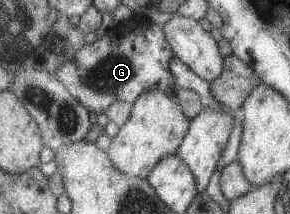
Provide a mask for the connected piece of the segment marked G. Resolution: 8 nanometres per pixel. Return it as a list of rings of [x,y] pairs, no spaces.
[[[134,17],[115,24],[92,44],[84,43],[71,59],[64,61],[64,64],[57,68],[53,77],[56,77],[84,108],[97,115],[105,112],[113,100],[133,103],[134,99],[148,88],[174,92],[173,76],[167,67],[172,55],[162,27],[151,20]]]

